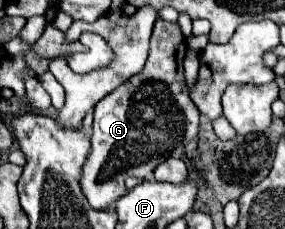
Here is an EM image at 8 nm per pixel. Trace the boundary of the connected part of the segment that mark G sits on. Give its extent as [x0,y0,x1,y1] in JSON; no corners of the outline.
[80,18,200,210]

